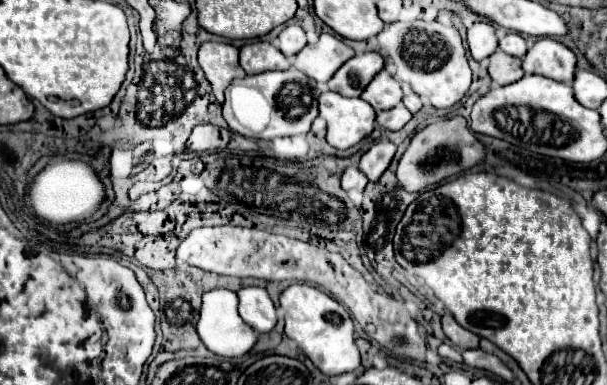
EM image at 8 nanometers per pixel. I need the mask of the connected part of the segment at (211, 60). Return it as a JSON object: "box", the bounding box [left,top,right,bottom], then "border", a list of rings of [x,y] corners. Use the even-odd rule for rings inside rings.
{"box":[199,43,245,103],"border":[[[203,43],[199,49],[199,65],[205,71],[205,77],[209,79],[213,95],[219,103],[223,103],[227,85],[245,75],[239,65],[239,51],[229,43]]]}

